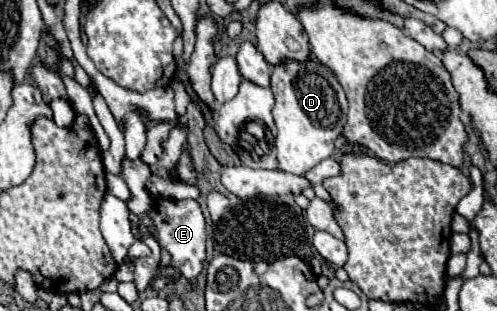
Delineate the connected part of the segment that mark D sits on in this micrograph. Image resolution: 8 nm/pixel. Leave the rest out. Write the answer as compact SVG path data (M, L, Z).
M316 59L304 63L286 61L276 65L272 71L272 93L276 97L272 113L278 127L278 169L294 175L304 175L322 159L328 159L334 153L336 139L346 125L346 95L332 71L320 65Z

